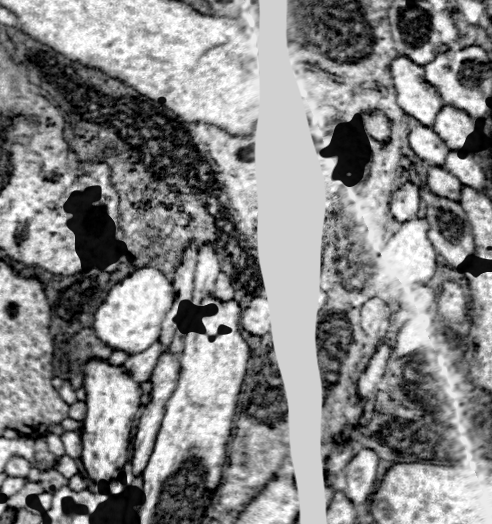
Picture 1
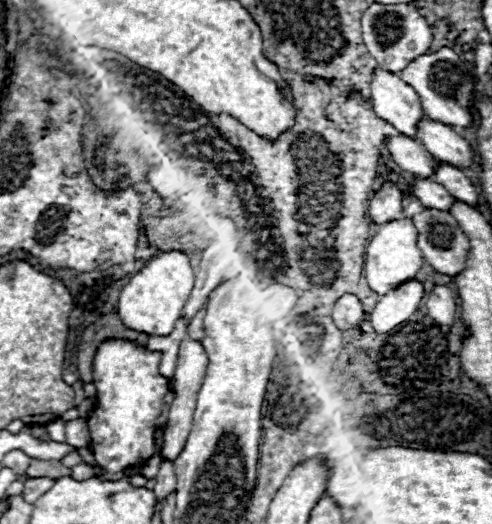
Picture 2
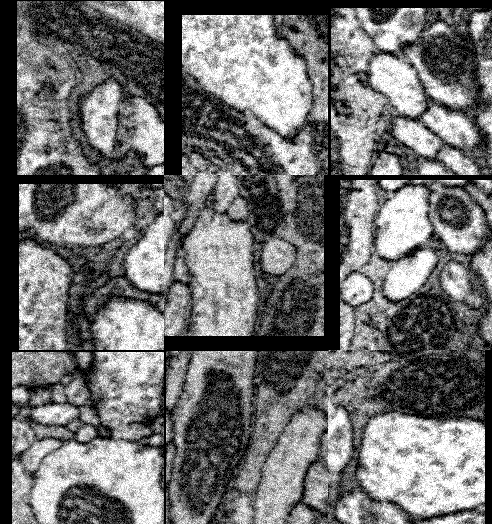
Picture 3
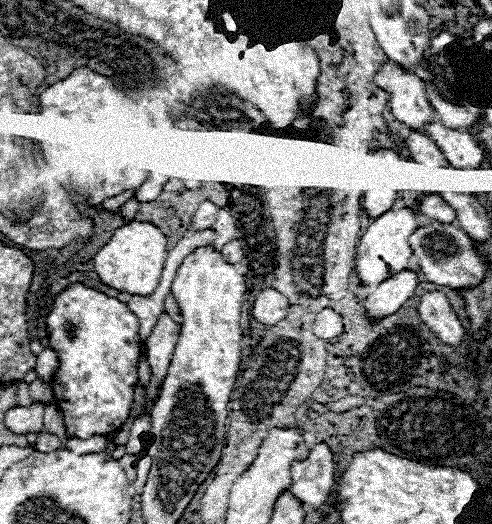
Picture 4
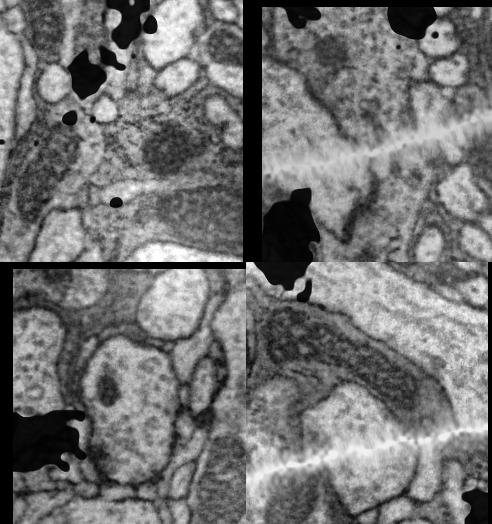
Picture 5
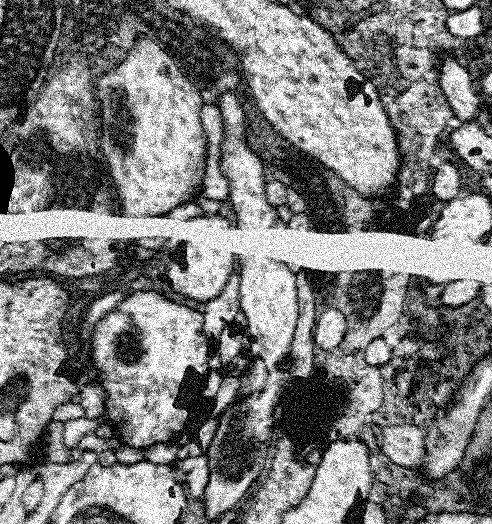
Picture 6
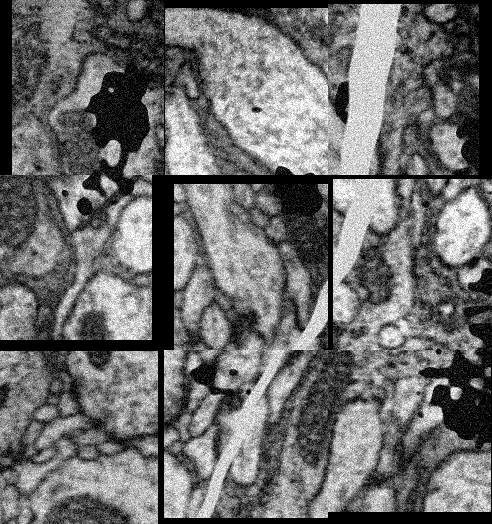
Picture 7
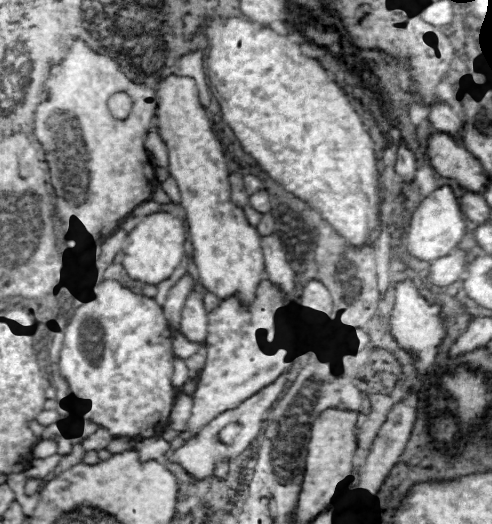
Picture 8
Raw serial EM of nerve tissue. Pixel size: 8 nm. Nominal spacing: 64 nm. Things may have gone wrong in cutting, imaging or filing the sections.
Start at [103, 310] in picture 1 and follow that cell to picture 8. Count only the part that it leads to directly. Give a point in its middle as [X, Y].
[155, 247]

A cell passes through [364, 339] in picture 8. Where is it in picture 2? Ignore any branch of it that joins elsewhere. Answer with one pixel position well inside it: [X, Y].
[349, 314]

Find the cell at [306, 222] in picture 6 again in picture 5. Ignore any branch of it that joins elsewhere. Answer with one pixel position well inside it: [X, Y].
[15, 18]

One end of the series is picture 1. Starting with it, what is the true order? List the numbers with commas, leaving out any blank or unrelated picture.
1, 2, 3, 4, 5, 6, 7, 8

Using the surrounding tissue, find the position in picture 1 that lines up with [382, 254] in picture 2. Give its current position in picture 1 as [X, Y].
[402, 249]

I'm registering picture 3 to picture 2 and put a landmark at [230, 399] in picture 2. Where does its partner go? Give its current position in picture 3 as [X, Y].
[221, 358]

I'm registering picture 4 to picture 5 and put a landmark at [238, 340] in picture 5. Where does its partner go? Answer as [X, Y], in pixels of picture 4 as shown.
[197, 295]

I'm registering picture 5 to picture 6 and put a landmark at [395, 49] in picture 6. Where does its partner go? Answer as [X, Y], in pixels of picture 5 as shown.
[381, 99]

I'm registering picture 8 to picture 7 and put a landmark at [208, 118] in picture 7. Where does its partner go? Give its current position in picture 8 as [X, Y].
[213, 122]

